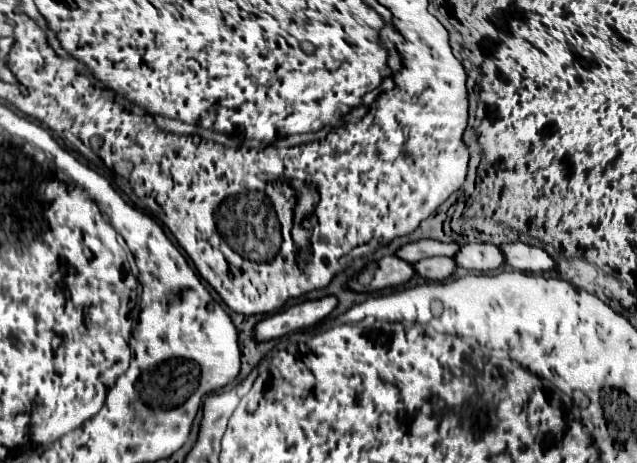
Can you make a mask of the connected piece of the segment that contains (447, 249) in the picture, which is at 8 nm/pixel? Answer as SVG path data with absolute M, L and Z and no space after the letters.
M419 239L419 241L411 241L407 245L403 245L395 257L407 261L407 263L417 263L419 259L427 259L427 257L453 257L455 251L459 251L457 243L441 243L435 239Z

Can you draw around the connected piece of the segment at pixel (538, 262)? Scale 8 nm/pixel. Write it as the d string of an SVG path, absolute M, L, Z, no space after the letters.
M503 243L499 245L505 265L519 271L549 271L555 267L555 261L539 247L531 247L527 243Z

